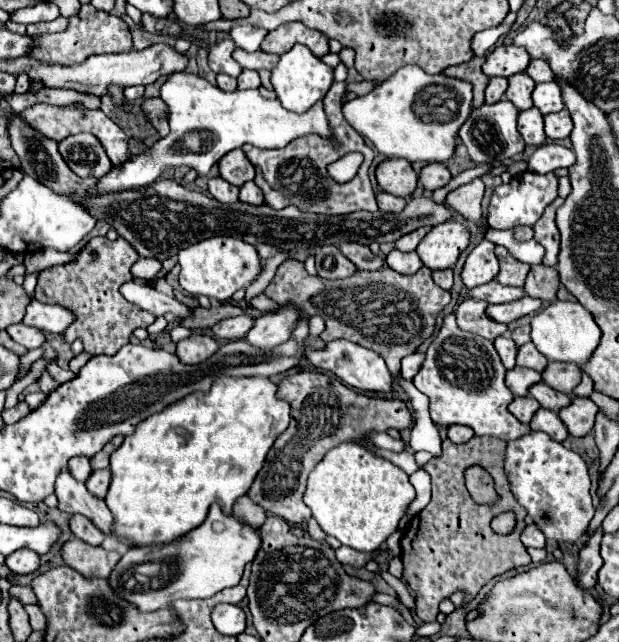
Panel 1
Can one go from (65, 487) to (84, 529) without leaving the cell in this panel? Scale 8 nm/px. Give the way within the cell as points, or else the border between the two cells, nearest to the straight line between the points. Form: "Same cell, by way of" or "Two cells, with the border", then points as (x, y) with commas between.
Two cells, with the border (69, 515), (85, 516), (85, 519), (90, 519), (104, 534), (107, 535)

